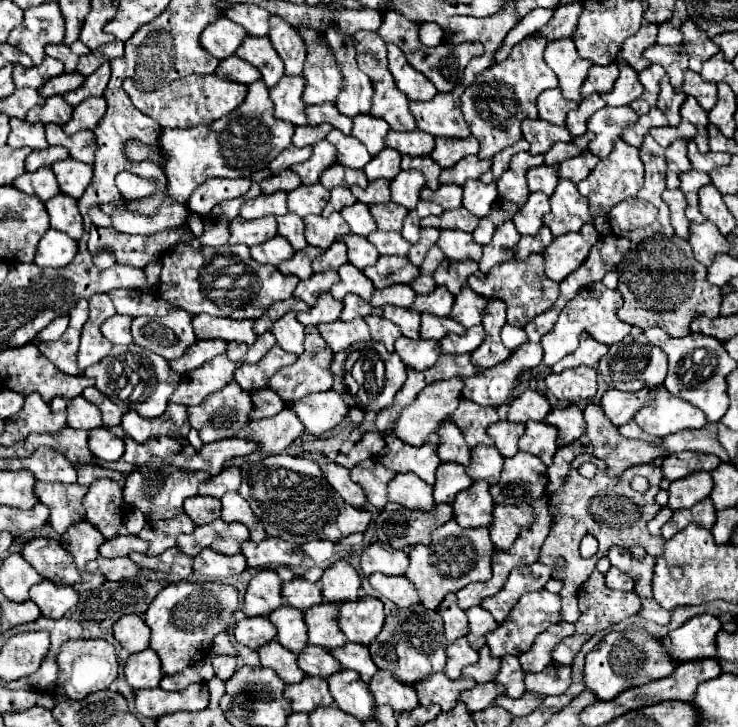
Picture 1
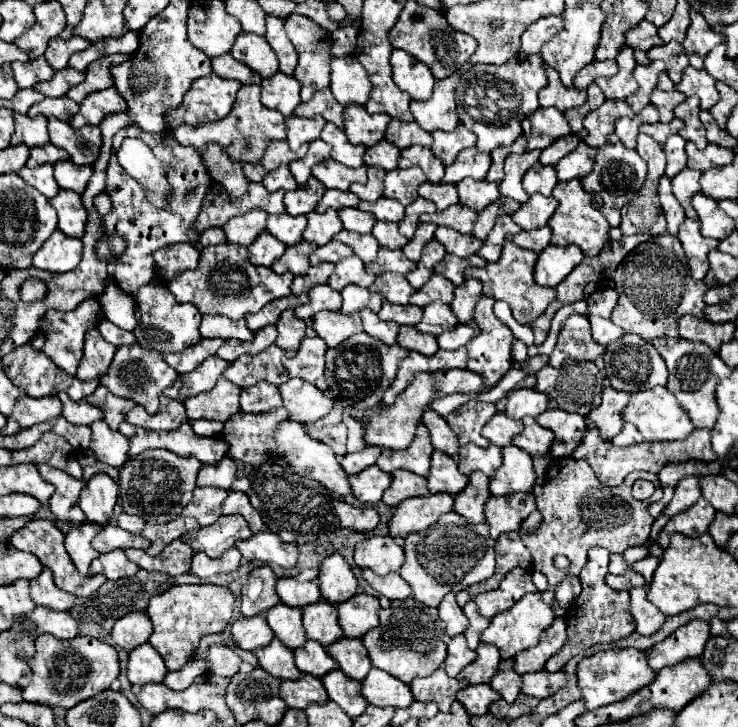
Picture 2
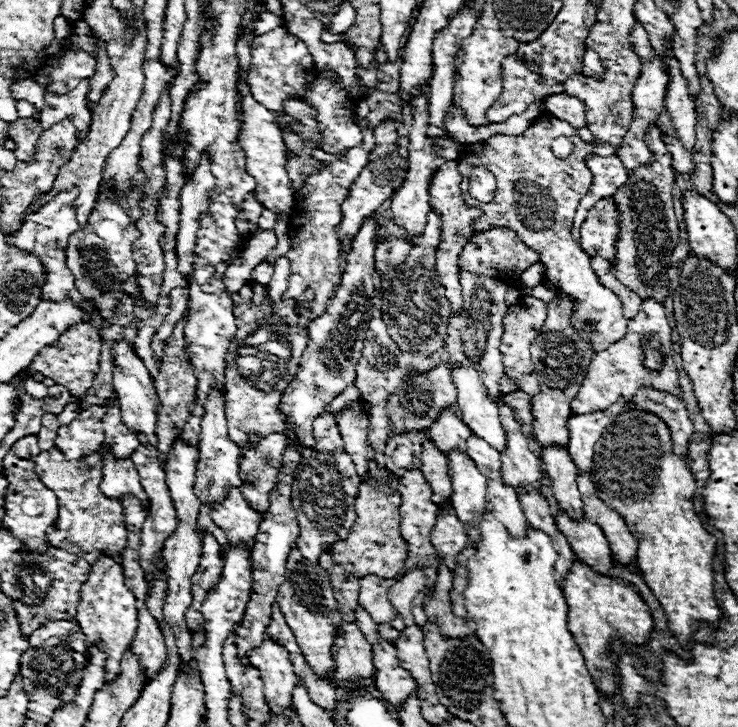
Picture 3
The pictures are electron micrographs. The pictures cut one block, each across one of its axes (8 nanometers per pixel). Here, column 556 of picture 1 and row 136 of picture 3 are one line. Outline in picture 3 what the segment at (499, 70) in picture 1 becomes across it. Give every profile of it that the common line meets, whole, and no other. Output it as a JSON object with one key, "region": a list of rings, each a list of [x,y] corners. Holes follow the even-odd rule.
{"region":[[[88,79],[82,80],[80,84],[64,94],[64,96],[52,96],[50,92],[46,92],[46,104],[42,108],[42,112],[38,114],[38,120],[42,124],[42,128],[46,130],[48,126],[54,126],[58,122],[62,122],[64,118],[72,116],[72,120],[76,120],[76,128],[80,128],[80,140],[86,140],[91,123],[91,113],[87,107],[86,95],[88,92]]]}

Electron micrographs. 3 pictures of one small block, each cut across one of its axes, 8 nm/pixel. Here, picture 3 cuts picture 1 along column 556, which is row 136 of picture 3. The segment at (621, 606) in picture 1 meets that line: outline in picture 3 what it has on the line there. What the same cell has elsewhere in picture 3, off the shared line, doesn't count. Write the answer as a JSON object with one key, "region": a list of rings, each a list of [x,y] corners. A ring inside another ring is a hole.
{"region":[[[656,126],[648,128],[644,140],[654,154],[652,162],[630,172],[630,180],[612,196],[620,216],[620,236],[616,240],[616,258],[612,262],[612,272],[640,298],[654,298],[664,302],[668,294],[668,276],[658,274],[666,274],[666,270],[670,268],[668,258],[678,244],[678,220],[672,204],[674,168],[670,164],[670,152],[666,150],[662,132]]]}

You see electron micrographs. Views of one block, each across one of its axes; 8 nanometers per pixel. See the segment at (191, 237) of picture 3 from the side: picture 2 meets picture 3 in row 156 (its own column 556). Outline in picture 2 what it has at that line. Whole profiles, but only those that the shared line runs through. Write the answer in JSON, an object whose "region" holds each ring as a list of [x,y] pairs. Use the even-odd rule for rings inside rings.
{"region":[[[532,194],[528,198],[528,202],[524,202],[514,214],[512,220],[522,228],[522,230],[534,230],[534,228],[542,228],[548,224],[550,216],[554,214],[558,202],[552,196],[540,196],[540,194]]]}

